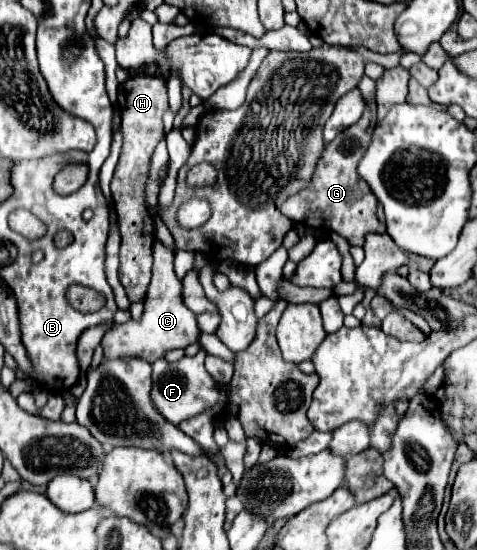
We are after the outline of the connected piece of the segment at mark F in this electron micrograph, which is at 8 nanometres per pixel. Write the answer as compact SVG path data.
M200 351L194 357L184 357L176 363L168 363L166 359L158 359L152 363L152 391L150 399L154 409L172 425L178 425L178 421L184 421L186 417L192 417L194 413L202 413L202 409L208 409L214 405L214 401L220 401L226 397L226 387L218 385L204 369L204 357L206 353Z

